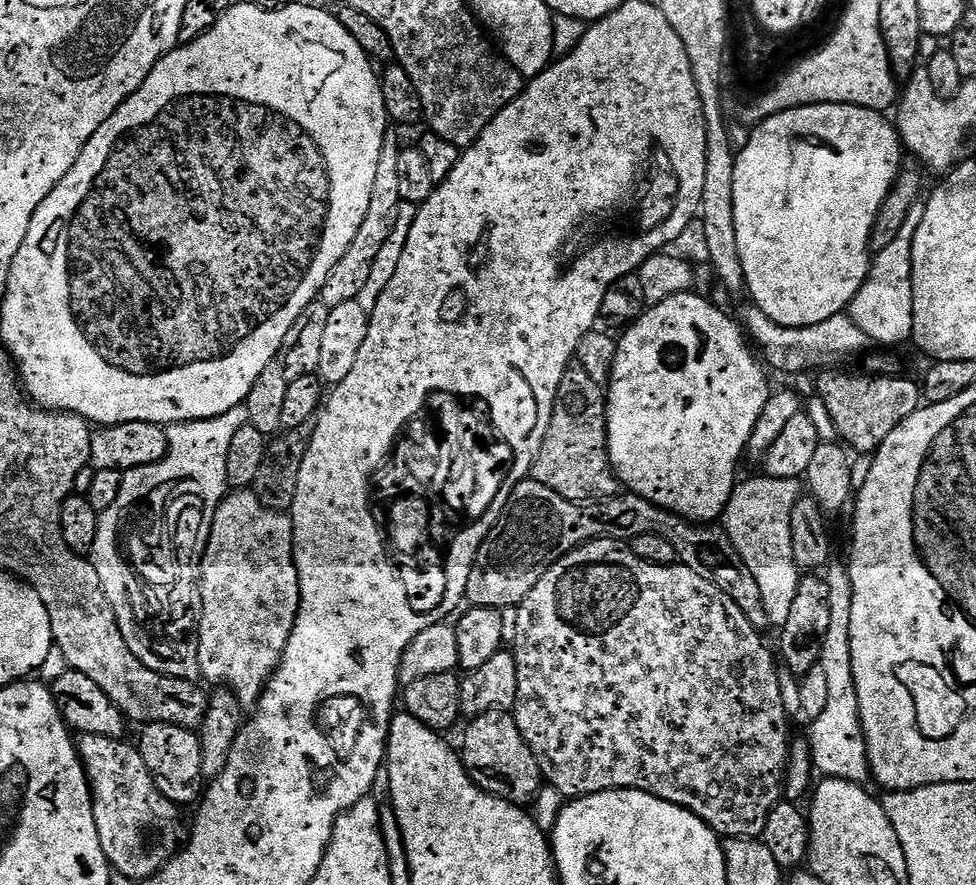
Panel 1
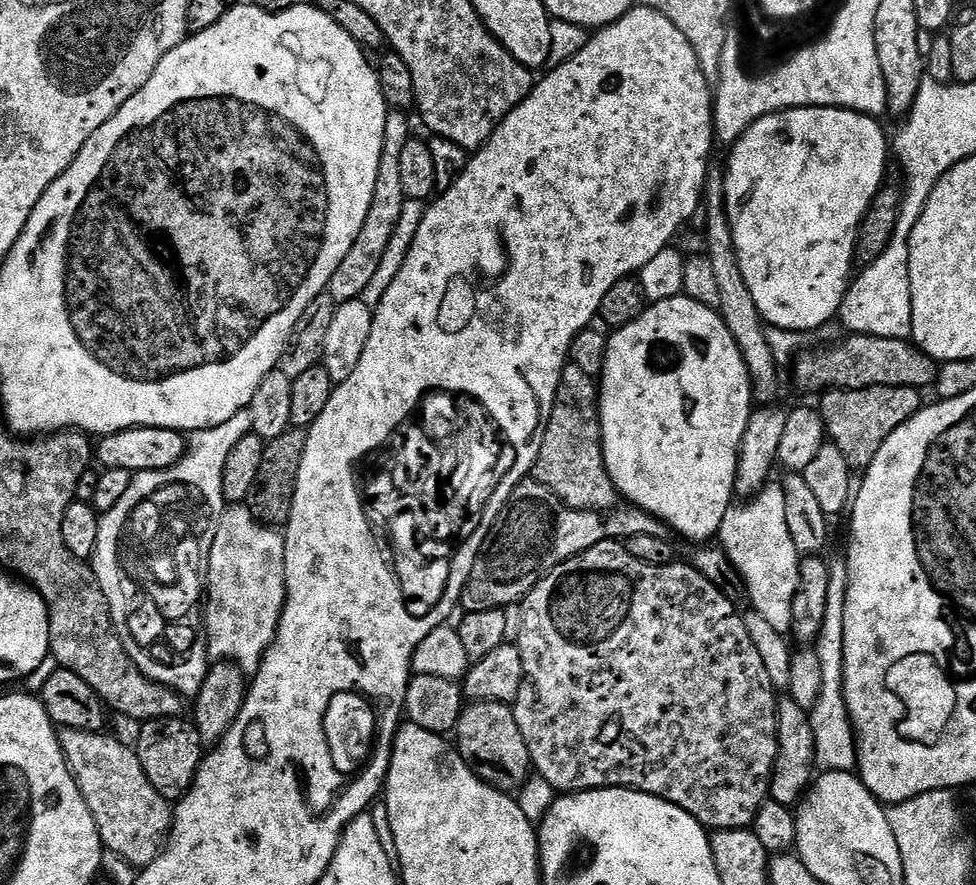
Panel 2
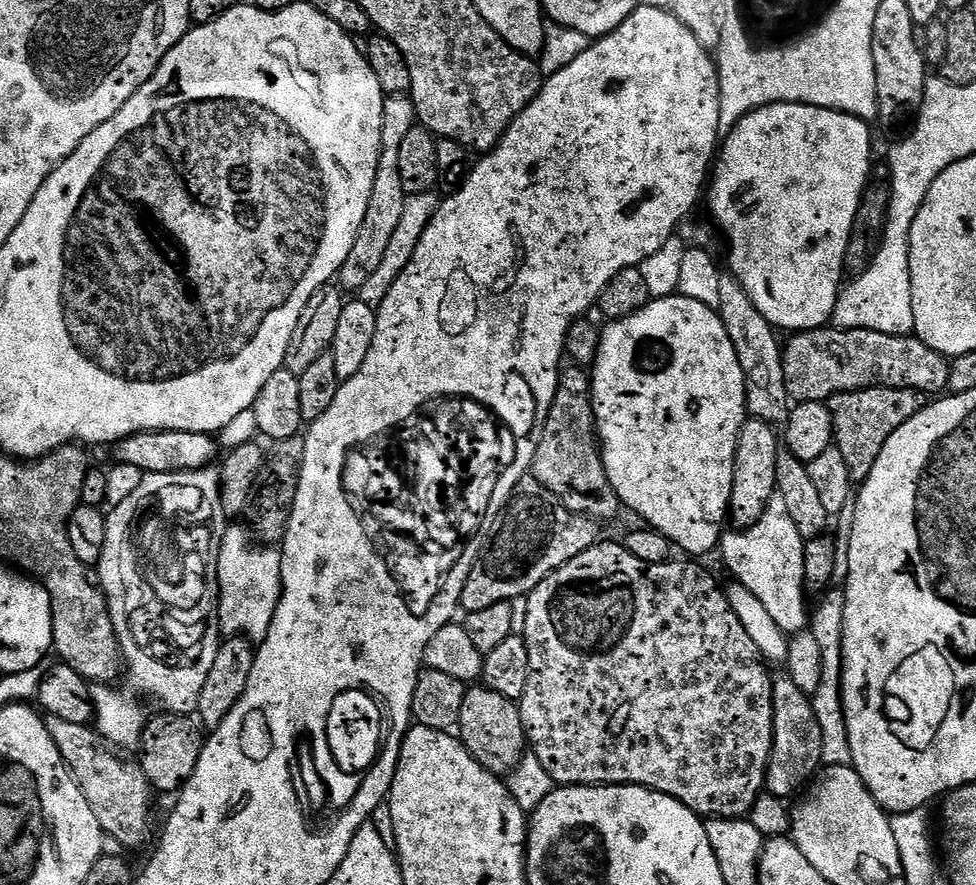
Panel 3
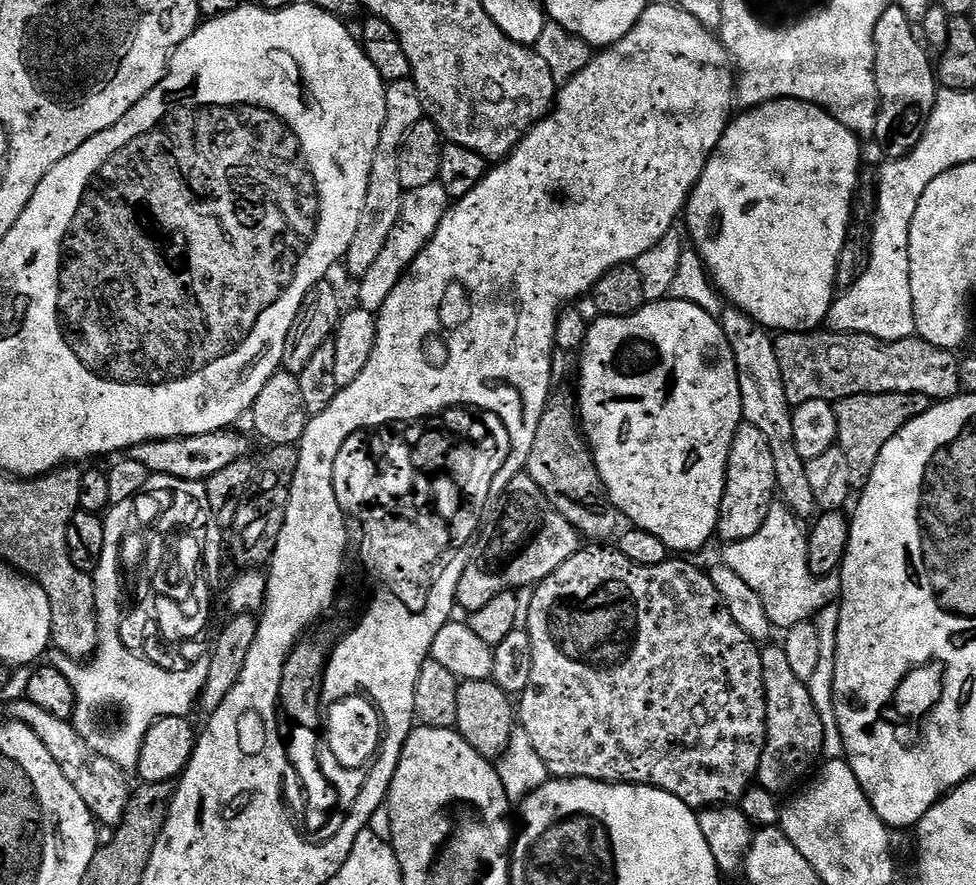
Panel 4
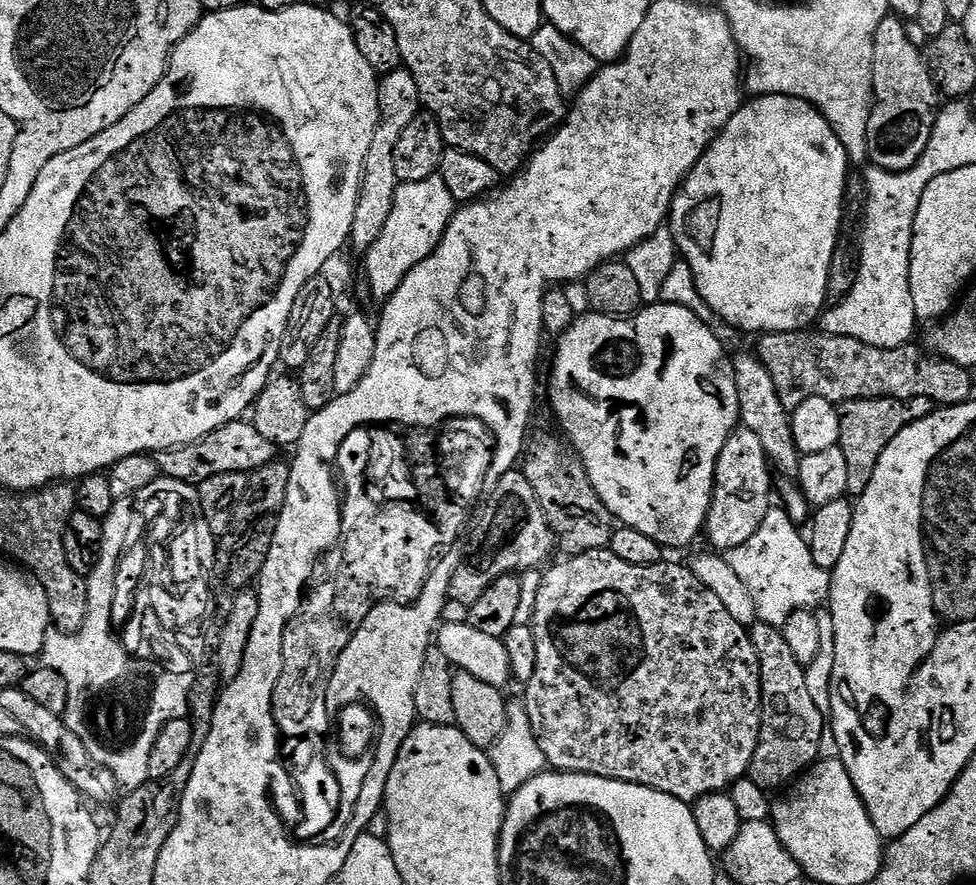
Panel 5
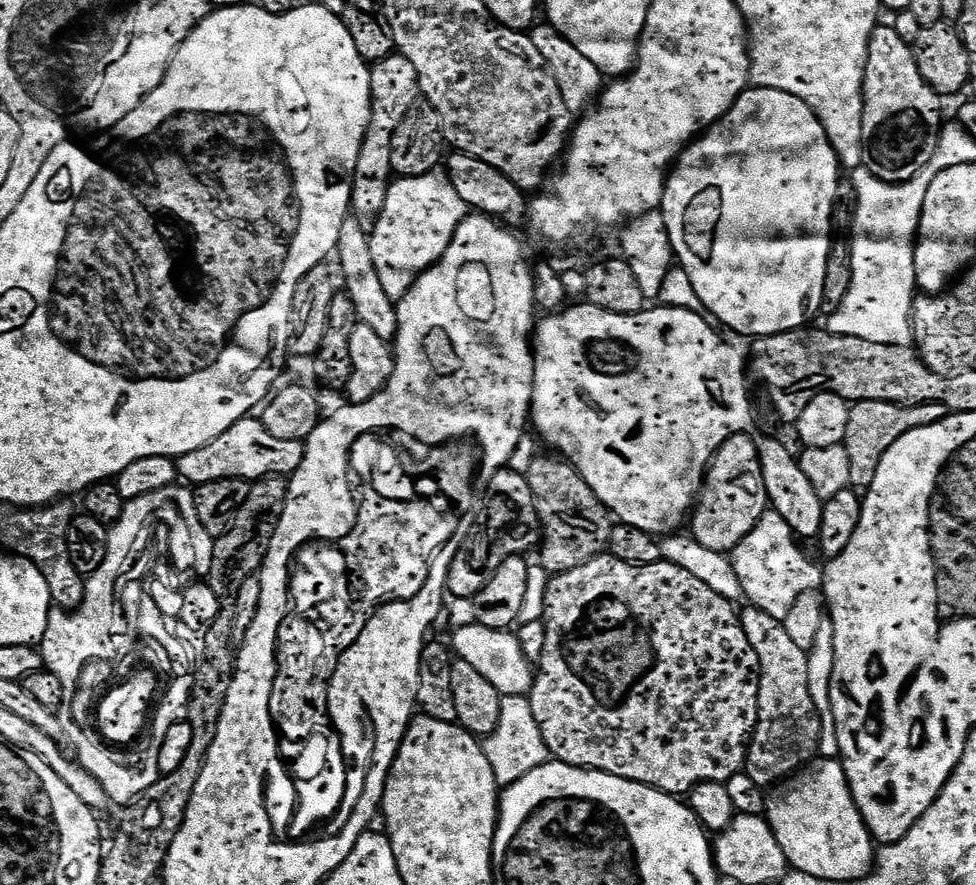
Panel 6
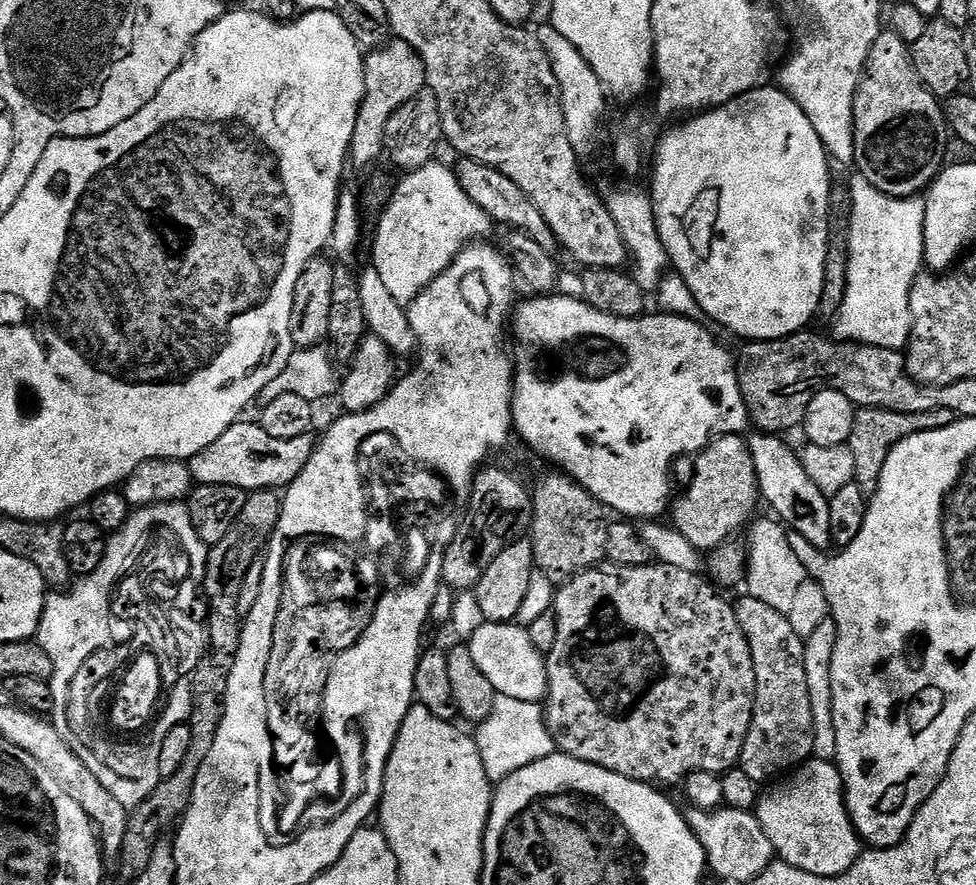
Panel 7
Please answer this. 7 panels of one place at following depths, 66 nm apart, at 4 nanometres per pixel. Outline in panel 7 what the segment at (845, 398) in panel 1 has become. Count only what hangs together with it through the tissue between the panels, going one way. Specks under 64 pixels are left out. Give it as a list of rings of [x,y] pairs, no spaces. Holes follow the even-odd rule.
[[[861,408],[854,418],[854,430],[850,430],[848,449],[854,454],[855,484],[865,494],[875,492],[882,478],[882,466],[886,466],[886,458],[906,438],[919,432],[929,432],[950,426],[958,419],[954,410],[925,410],[922,414],[898,414],[885,408]]]

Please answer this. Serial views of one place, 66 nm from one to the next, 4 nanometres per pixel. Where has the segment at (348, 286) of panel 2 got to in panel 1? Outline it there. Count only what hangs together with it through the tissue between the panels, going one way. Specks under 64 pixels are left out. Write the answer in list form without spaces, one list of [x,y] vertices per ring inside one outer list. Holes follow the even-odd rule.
[[[396,130],[389,131],[384,138],[384,149],[378,166],[378,178],[374,180],[374,194],[370,194],[370,210],[366,214],[358,234],[354,234],[354,242],[350,242],[350,250],[346,250],[342,262],[338,262],[338,266],[334,266],[330,278],[326,278],[318,297],[319,303],[326,305],[330,310],[334,306],[342,306],[342,302],[360,299],[362,289],[370,278],[370,270],[373,269],[374,262],[382,251],[382,246],[386,246],[390,234],[394,234],[394,226],[398,222],[402,203],[398,190],[398,158],[401,151],[402,143],[400,144],[399,134],[396,133]]]

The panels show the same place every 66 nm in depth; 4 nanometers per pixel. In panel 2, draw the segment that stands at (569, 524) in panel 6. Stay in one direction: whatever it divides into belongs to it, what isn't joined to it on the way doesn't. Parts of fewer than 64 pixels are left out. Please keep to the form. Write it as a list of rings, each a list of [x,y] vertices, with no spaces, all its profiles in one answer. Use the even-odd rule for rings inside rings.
[[[569,362],[564,365],[560,375],[554,406],[550,410],[550,418],[542,442],[542,450],[538,450],[534,469],[535,480],[549,488],[562,503],[571,508],[577,508],[583,512],[613,511],[618,504],[618,493],[606,470],[603,443],[604,435],[600,429],[600,389],[597,377],[586,374],[580,367]]]

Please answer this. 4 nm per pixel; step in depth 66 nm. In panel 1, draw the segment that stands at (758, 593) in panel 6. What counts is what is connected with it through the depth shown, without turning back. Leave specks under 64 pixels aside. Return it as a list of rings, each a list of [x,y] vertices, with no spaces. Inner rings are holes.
[[[767,474],[759,475],[753,480],[741,479],[737,483],[728,508],[724,511],[722,527],[730,542],[734,542],[742,562],[746,562],[750,574],[754,574],[758,590],[762,590],[762,606],[766,608],[769,625],[783,626],[786,614],[790,614],[796,584],[801,577],[794,562],[790,522],[796,503],[802,498],[802,484],[799,479],[787,480]]]

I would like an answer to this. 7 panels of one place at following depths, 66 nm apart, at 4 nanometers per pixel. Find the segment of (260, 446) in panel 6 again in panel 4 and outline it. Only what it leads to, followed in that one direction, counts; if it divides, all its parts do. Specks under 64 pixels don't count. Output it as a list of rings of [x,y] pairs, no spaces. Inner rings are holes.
[[[239,430],[211,432],[201,436],[175,436],[169,440],[142,442],[130,450],[130,458],[134,462],[142,462],[149,474],[206,482],[211,476],[218,474],[218,470],[230,466],[230,462],[238,462],[249,455],[248,439]]]

